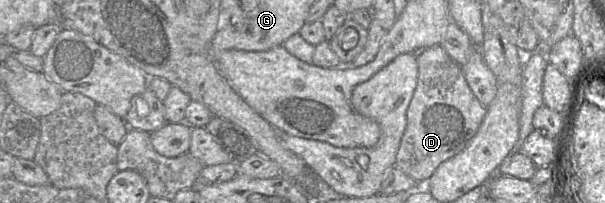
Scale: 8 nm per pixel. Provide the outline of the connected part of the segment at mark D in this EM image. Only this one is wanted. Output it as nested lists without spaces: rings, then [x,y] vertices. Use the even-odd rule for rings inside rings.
[[[440,44],[419,51],[416,58],[417,85],[406,112],[406,127],[394,166],[424,186],[436,168],[459,153],[476,134],[487,107],[471,91],[461,66]]]

